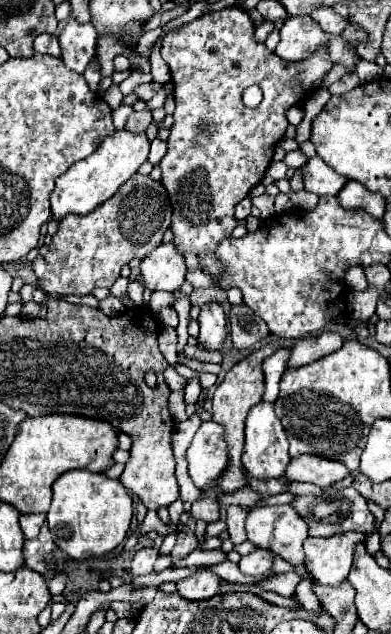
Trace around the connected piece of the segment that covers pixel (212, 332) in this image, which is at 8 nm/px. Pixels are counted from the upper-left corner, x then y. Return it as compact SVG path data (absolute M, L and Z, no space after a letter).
M209 302L201 306L199 314L199 336L197 336L197 348L205 352L223 352L225 338L227 338L227 324L225 324L225 312L219 304Z

